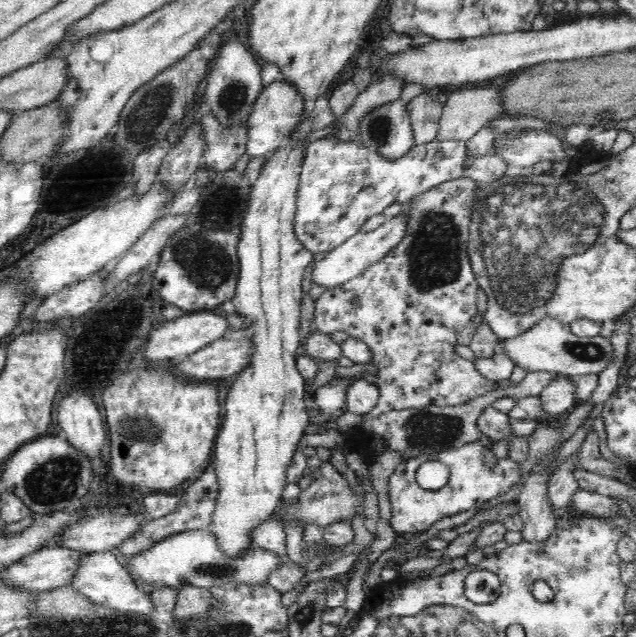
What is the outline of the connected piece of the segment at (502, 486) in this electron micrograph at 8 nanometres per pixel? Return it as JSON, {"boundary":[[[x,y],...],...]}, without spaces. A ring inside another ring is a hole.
{"boundary":[[[476,440],[474,443],[462,445],[459,449],[434,454],[430,458],[426,455],[418,455],[414,459],[408,459],[407,462],[405,460],[401,462],[389,476],[387,484],[392,507],[392,516],[389,520],[391,527],[400,535],[414,536],[430,529],[435,521],[458,515],[458,513],[468,511],[468,509],[478,509],[482,503],[490,501],[502,493],[506,495],[512,487],[522,483],[522,479],[524,479],[522,465],[509,456],[504,458],[504,461],[496,461],[498,481],[496,479],[484,481],[482,479],[482,457],[485,456],[484,445],[482,445],[481,440]],[[428,460],[440,461],[449,468],[448,483],[436,491],[424,489],[415,478],[417,469]]]}

